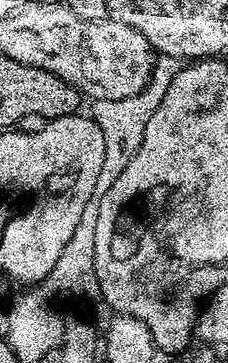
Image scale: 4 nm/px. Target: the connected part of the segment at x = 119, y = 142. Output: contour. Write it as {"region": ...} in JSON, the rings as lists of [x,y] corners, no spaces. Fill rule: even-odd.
{"region":[[[154,72],[149,76],[149,83],[135,96],[127,96],[121,100],[96,100],[92,103],[91,117],[95,120],[95,124],[99,124],[103,134],[103,168],[99,168],[95,195],[105,194],[107,188],[115,184],[119,172],[123,172],[123,168],[133,159],[143,140],[143,128],[147,128],[147,120],[151,120],[151,112],[159,108],[159,100],[163,100],[172,79],[172,73]]]}

